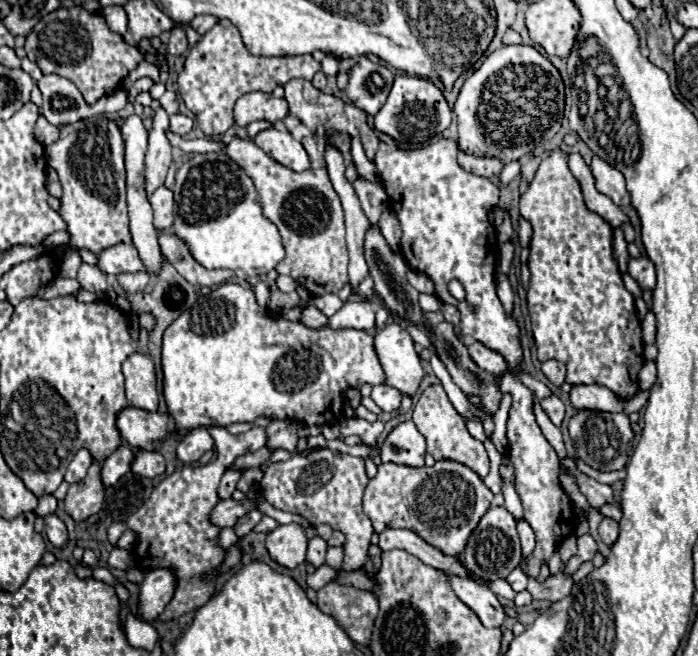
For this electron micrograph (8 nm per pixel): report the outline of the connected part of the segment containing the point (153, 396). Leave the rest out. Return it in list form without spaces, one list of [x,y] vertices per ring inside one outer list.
[[[134,353],[126,359],[124,367],[126,377],[126,397],[132,407],[144,411],[158,411],[160,393],[156,385],[156,367],[148,355]]]

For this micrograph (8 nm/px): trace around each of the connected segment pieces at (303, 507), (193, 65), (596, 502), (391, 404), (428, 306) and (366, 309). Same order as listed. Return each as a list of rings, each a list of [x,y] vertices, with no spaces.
[[[320,449],[306,457],[294,455],[288,461],[272,463],[262,481],[260,491],[268,503],[276,509],[298,513],[312,525],[326,523],[346,535],[342,571],[360,571],[368,559],[370,537],[374,533],[372,521],[362,511],[362,495],[368,485],[364,471],[364,459],[342,455],[332,449]]]
[[[220,19],[198,45],[190,49],[184,61],[184,73],[178,75],[178,91],[186,107],[196,115],[200,129],[212,137],[224,133],[232,123],[232,109],[238,97],[250,91],[272,93],[276,85],[286,85],[294,77],[312,79],[322,65],[312,55],[284,55],[284,57],[258,57],[250,55],[242,43],[238,27]]]
[[[564,459],[564,467],[578,479],[580,491],[586,495],[586,499],[588,499],[588,503],[590,503],[592,509],[600,511],[602,505],[612,503],[612,487],[610,487],[610,485],[602,485],[602,483],[598,483],[596,479],[588,479],[586,475],[582,475],[582,473],[576,469],[576,465],[574,465],[572,459]]]
[[[376,385],[374,389],[372,389],[372,399],[374,399],[374,403],[382,409],[382,411],[388,411],[388,413],[392,413],[392,411],[396,411],[398,407],[400,407],[400,399],[402,399],[402,393],[398,391],[398,389],[392,389],[392,387],[388,387],[388,385]]]
[[[420,295],[420,307],[424,313],[434,313],[434,311],[442,309],[442,303],[434,295]]]
[[[346,301],[342,309],[328,319],[332,329],[376,329],[376,307],[368,301]]]

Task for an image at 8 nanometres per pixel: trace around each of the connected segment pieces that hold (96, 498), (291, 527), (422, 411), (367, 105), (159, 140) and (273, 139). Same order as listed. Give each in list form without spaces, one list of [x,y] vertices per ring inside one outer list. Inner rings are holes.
[[[94,461],[88,469],[88,475],[82,481],[70,485],[64,499],[64,509],[74,521],[84,521],[90,515],[96,515],[102,509],[102,503],[104,485],[100,481],[100,463]]]
[[[298,523],[278,525],[266,537],[266,549],[280,565],[294,569],[302,561],[306,561],[308,549],[308,535],[306,529]]]
[[[440,383],[430,385],[428,389],[424,389],[424,393],[420,395],[420,399],[418,399],[416,407],[414,407],[412,421],[414,421],[414,425],[418,427],[418,431],[426,437],[428,453],[430,453],[436,461],[452,459],[452,461],[458,461],[458,463],[470,467],[470,469],[476,471],[482,479],[488,475],[490,461],[488,461],[488,455],[486,455],[484,445],[468,433],[462,415],[458,415],[458,411],[454,409],[454,405],[450,403],[450,399],[446,397],[444,387],[442,387]]]
[[[360,57],[360,61],[350,69],[346,95],[356,107],[364,109],[368,115],[376,115],[376,111],[386,103],[392,81],[394,73],[388,67],[374,63],[368,57]]]
[[[158,107],[152,119],[150,129],[150,141],[148,141],[148,153],[146,153],[146,191],[152,195],[158,187],[164,185],[166,171],[172,163],[172,145],[168,141],[168,113]]]
[[[272,127],[272,129],[260,131],[254,137],[254,143],[264,153],[268,153],[272,159],[276,159],[278,163],[290,167],[292,171],[306,171],[306,169],[310,169],[310,159],[308,159],[306,149],[286,129],[274,129]]]

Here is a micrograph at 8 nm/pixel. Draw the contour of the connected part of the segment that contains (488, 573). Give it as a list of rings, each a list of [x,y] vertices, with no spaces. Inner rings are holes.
[[[490,507],[468,539],[464,551],[464,565],[470,571],[474,571],[478,577],[496,581],[496,579],[506,579],[508,573],[520,565],[520,559],[522,551],[520,551],[520,539],[516,533],[514,515],[508,513],[504,507]]]

